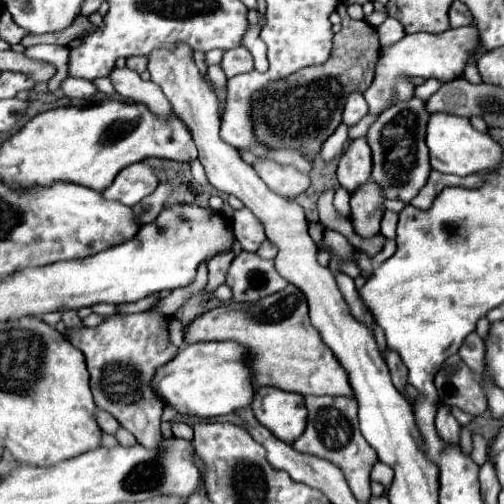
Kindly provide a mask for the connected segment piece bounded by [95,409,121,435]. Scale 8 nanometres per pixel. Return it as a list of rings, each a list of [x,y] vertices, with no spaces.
[[[97,409],[95,419],[97,419],[97,425],[101,427],[101,431],[103,431],[103,433],[111,433],[111,435],[113,435],[113,433],[121,427],[113,415],[109,415],[109,413],[101,411],[101,409]]]

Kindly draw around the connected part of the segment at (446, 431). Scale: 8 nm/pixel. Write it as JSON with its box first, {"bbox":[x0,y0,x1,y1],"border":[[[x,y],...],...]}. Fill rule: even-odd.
{"bbox":[435,405,461,443],"border":[[[441,405],[439,407],[437,419],[435,419],[435,427],[437,427],[437,433],[441,435],[443,441],[447,441],[447,443],[457,443],[459,441],[459,429],[461,429],[461,425],[453,417],[449,405]]]}

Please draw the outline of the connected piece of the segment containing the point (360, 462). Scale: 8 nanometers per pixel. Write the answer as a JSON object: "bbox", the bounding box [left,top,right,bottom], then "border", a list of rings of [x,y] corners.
{"bbox":[293,395,377,501],"border":[[[309,395],[309,397],[305,397],[305,405],[309,409],[307,429],[293,443],[293,447],[301,453],[317,455],[317,457],[327,459],[333,465],[337,465],[343,471],[355,499],[357,501],[367,501],[371,497],[369,473],[371,473],[373,465],[377,463],[377,453],[363,439],[363,435],[359,431],[357,401],[349,399],[349,397],[313,397],[313,395]]]}

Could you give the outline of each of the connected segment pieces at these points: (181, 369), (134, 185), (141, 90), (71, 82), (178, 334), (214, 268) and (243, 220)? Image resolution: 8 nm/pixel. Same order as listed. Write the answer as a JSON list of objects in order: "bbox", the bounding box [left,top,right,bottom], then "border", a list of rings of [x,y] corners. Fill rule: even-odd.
[{"bbox":[151,341,255,417],"border":[[[233,341],[197,343],[179,349],[175,359],[157,369],[151,387],[179,413],[191,417],[217,417],[251,407],[255,391],[249,365],[245,365],[245,349]]]},{"bbox":[103,161,159,207],"border":[[[141,161],[141,163],[125,167],[115,177],[115,181],[103,191],[103,197],[119,201],[127,207],[133,207],[143,197],[151,195],[155,191],[157,183],[159,183],[159,179],[153,173],[153,169],[145,161]]]},{"bbox":[109,67,173,119],"border":[[[113,67],[113,71],[109,73],[109,79],[115,91],[127,101],[145,103],[155,115],[165,119],[171,117],[173,111],[167,97],[161,93],[161,89],[157,89],[157,85],[153,85],[153,81],[143,81],[139,73],[131,71],[129,67]]]},{"bbox":[59,77,97,101],"border":[[[67,77],[61,81],[59,85],[61,93],[69,99],[79,99],[79,101],[91,101],[97,93],[95,85],[91,81],[85,81],[85,79],[73,79],[73,77]]]},{"bbox":[169,316,184,348],"border":[[[175,316],[172,318],[171,323],[169,325],[169,332],[171,343],[173,343],[173,345],[175,345],[177,348],[182,348],[184,346],[183,324]]]},{"bbox":[207,253,233,291],"border":[[[223,253],[223,255],[217,255],[215,259],[209,261],[207,269],[209,269],[209,283],[207,283],[207,291],[215,291],[219,285],[225,283],[225,275],[227,275],[227,269],[233,261],[233,253]]]},{"bbox":[233,207,265,251],"border":[[[247,207],[235,211],[233,231],[235,231],[235,237],[245,251],[255,251],[257,243],[262,243],[265,240],[263,225],[257,221],[257,217],[253,217],[253,213]],[[243,235],[245,235],[245,239],[249,239],[247,245],[243,245]]]}]

